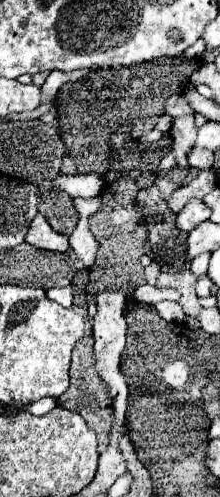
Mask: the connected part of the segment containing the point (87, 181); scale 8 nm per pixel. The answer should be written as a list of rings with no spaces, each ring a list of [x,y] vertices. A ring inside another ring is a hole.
[[[87,173],[87,175],[59,175],[53,181],[53,187],[65,192],[71,197],[97,197],[101,193],[103,187],[103,177],[95,175],[95,173]]]

